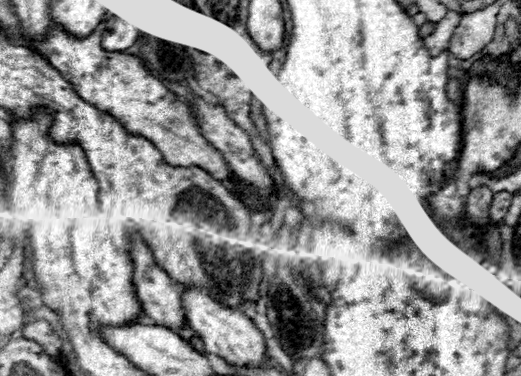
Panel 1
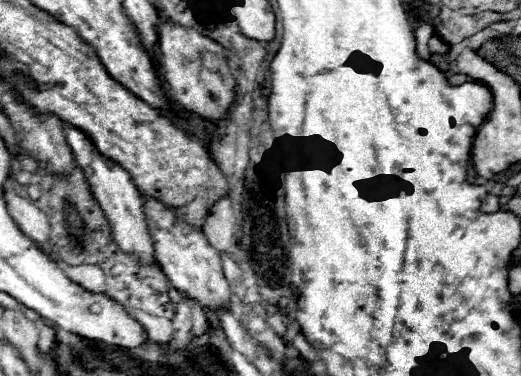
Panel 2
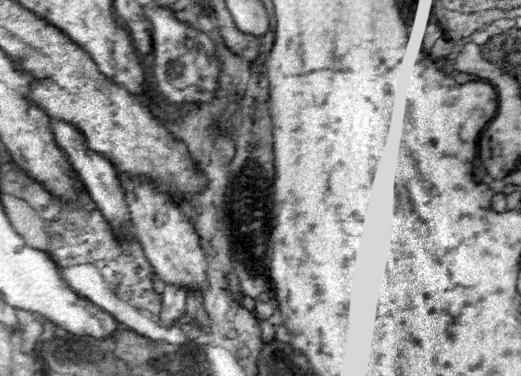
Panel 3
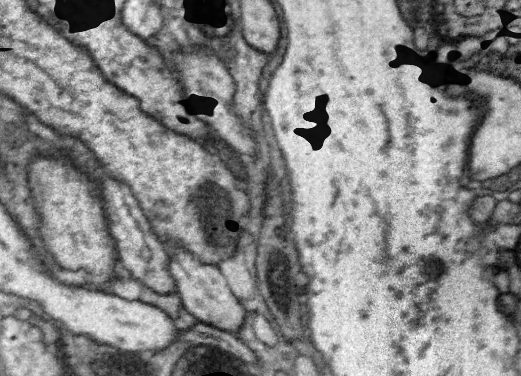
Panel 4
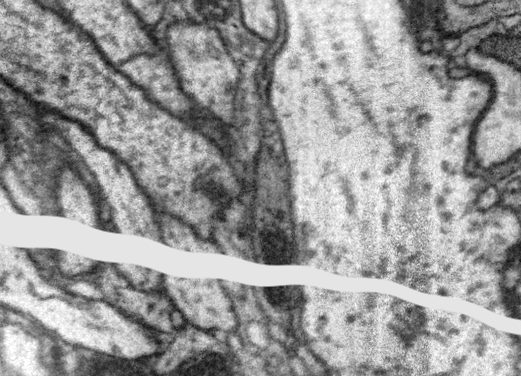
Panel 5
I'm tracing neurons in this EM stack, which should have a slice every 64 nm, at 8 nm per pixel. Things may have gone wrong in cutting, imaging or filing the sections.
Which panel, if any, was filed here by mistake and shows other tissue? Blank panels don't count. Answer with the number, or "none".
none

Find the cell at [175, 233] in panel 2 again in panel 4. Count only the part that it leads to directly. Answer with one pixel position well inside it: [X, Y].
[205, 292]

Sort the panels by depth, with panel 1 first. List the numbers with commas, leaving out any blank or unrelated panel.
1, 4, 5, 2, 3

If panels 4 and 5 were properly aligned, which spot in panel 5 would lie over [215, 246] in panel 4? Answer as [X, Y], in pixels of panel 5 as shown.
[217, 235]

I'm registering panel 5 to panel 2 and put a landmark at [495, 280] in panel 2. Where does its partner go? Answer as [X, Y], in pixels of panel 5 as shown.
[496, 275]

